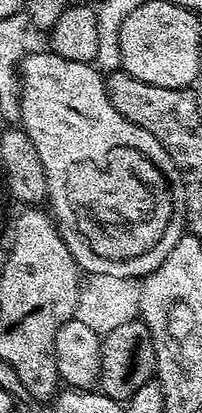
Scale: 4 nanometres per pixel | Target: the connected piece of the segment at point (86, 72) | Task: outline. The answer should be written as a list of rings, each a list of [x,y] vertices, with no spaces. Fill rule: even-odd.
[[[32,50],[20,62],[18,77],[21,98],[19,123],[27,132],[30,142],[34,142],[34,150],[38,150],[38,158],[42,158],[42,166],[46,170],[48,179],[48,200],[50,205],[52,204],[50,212],[59,227],[60,237],[64,239],[70,254],[76,260],[77,268],[88,274],[112,274],[130,280],[148,276],[166,258],[166,254],[170,254],[170,250],[174,250],[174,246],[186,232],[184,183],[170,154],[162,146],[162,142],[158,142],[158,138],[154,138],[154,134],[134,126],[134,122],[122,118],[122,114],[118,114],[118,110],[114,110],[114,106],[110,106],[110,98],[106,98],[104,89],[104,76],[92,64],[67,60],[51,50],[45,50],[45,52],[33,52]],[[163,236],[165,236],[164,244],[156,244]]]

